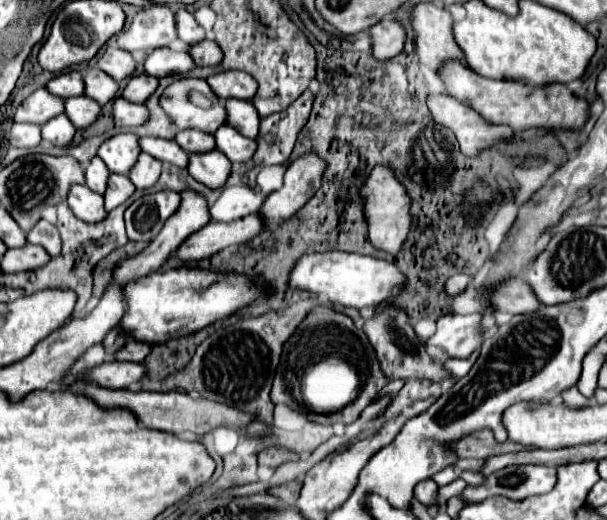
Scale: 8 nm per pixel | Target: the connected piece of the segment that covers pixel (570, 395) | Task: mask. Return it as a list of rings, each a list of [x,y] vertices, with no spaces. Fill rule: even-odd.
[[[577,387],[567,389],[561,397],[563,397],[563,403],[565,403],[567,407],[573,407],[573,409],[583,409],[583,407],[589,407],[589,403],[591,403],[587,397],[583,397],[583,395],[577,391]]]

